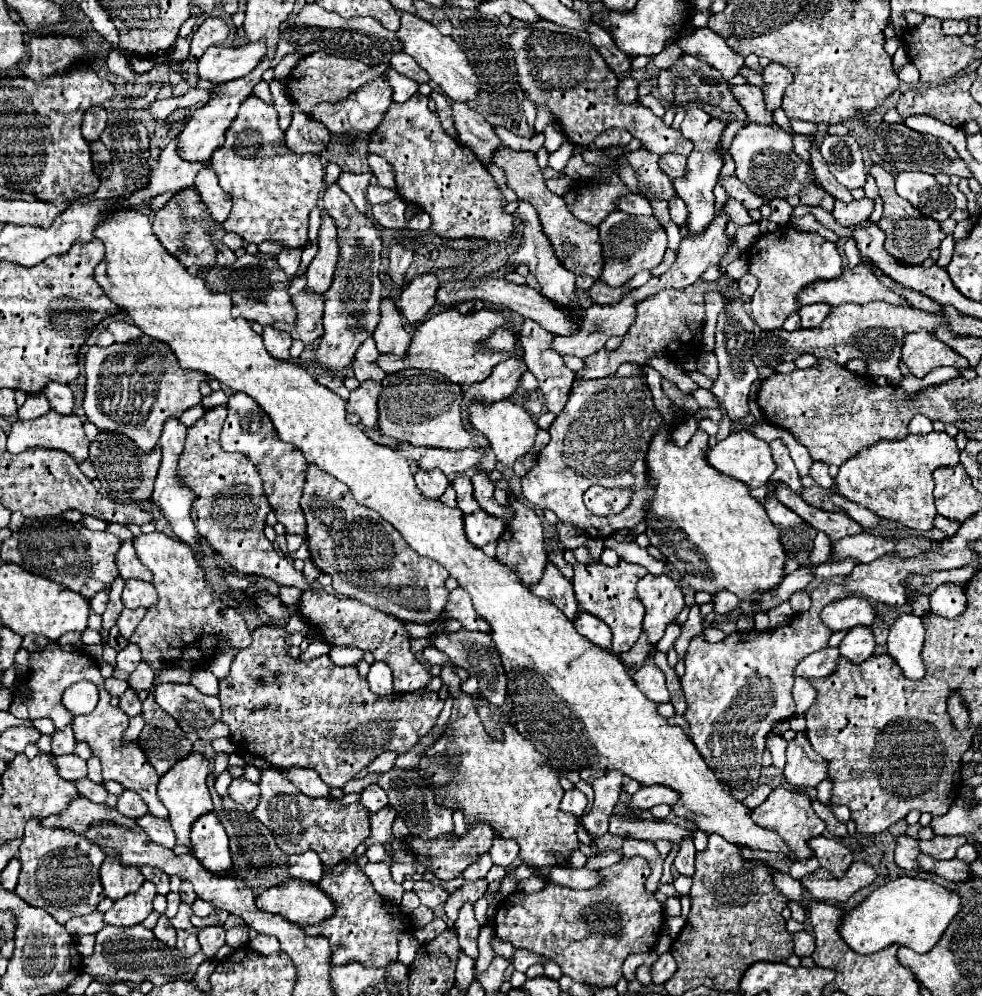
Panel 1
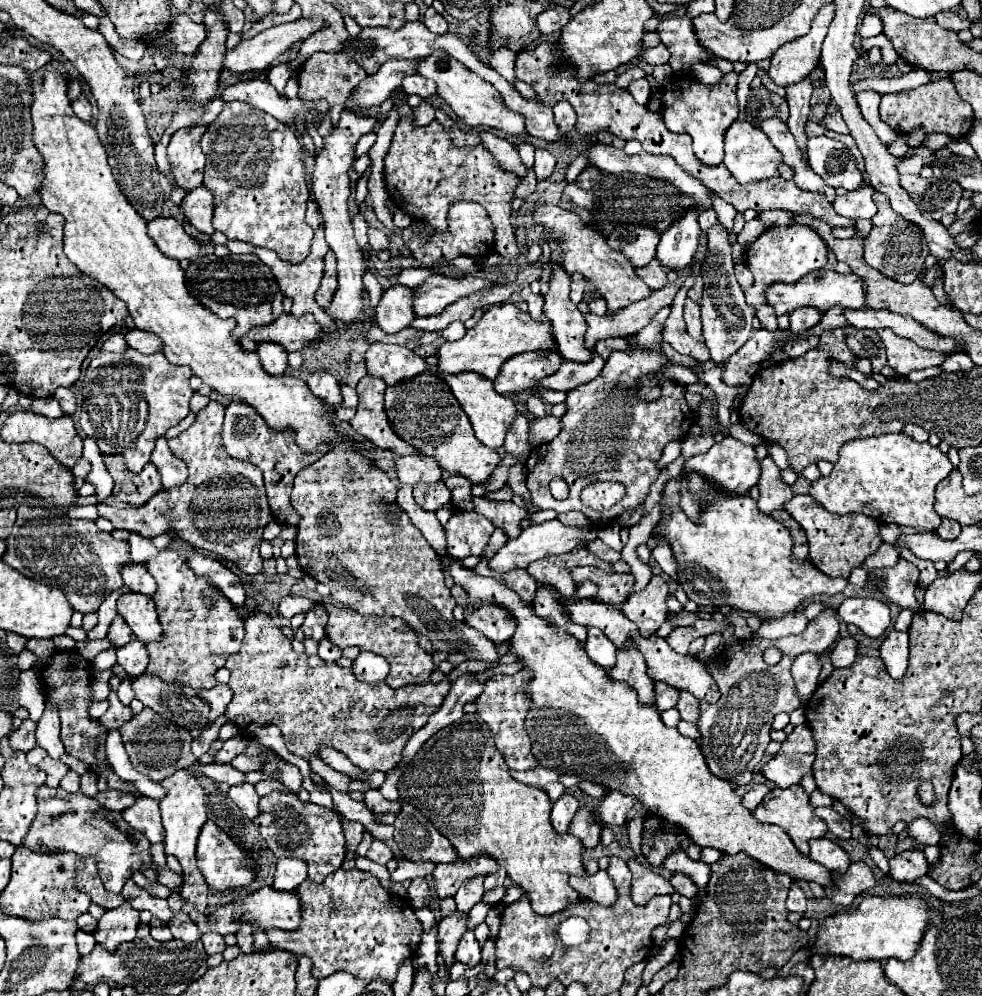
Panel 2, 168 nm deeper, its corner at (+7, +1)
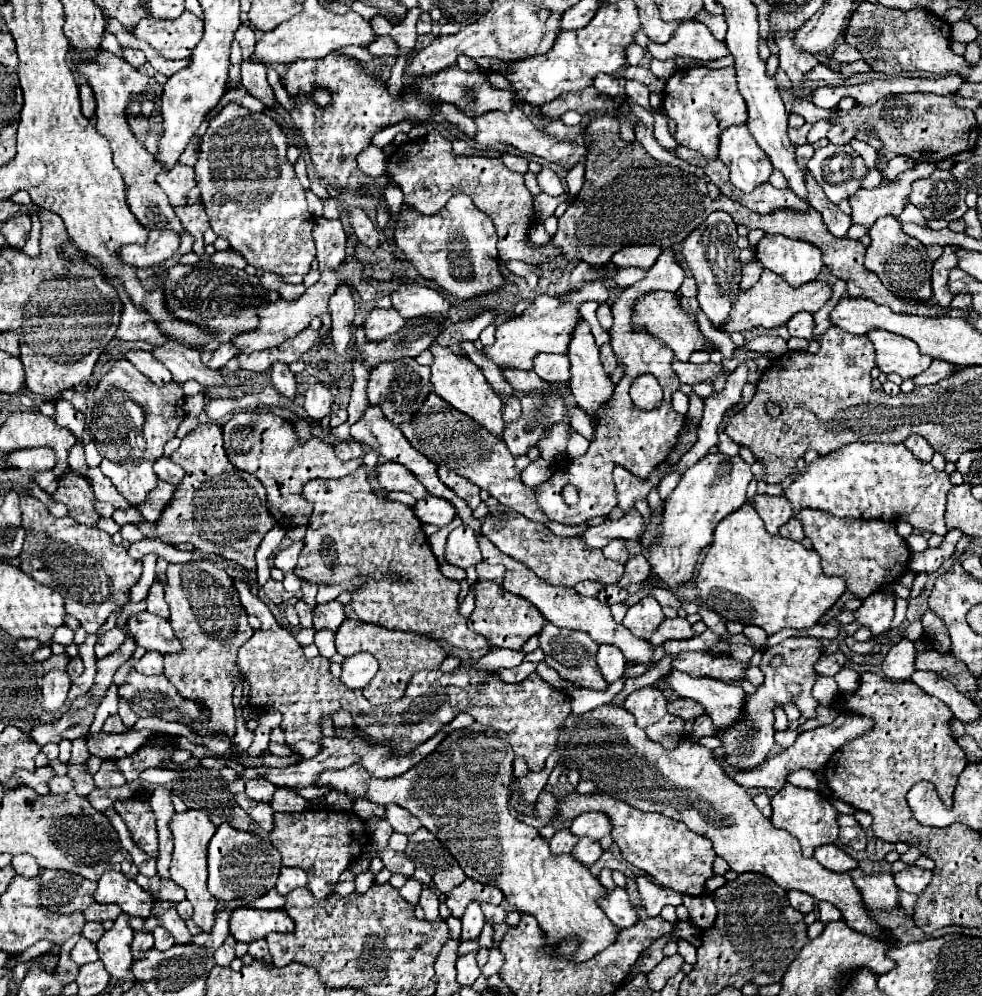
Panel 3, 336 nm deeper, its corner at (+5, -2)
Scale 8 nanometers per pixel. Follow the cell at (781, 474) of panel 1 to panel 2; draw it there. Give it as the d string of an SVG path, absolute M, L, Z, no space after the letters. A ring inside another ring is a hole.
M766 457L762 463L762 475L758 479L758 489L760 489L760 499L758 499L758 509L766 515L772 511L784 509L784 503L788 503L794 493L790 485L780 481L780 469L772 461L772 457Z

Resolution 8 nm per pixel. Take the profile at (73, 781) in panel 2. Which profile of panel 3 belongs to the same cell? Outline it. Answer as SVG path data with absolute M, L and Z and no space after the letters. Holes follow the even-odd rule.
M54 776L50 782L50 792L52 794L66 794L74 790L74 782L68 776Z

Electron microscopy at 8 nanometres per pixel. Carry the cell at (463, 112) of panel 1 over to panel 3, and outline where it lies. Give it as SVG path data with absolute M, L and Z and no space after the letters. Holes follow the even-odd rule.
M504 152L502 154L502 162L512 170L512 172L526 172L528 170L528 160L524 156L516 156L516 154L510 154L510 152Z

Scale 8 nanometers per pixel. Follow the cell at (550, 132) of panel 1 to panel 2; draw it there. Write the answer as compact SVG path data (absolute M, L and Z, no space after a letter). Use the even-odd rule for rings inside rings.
M536 149L536 163L534 163L532 169L534 169L538 181L548 179L552 175L552 171L554 171L554 165L556 165L556 161L554 161L554 157L552 157L550 151Z

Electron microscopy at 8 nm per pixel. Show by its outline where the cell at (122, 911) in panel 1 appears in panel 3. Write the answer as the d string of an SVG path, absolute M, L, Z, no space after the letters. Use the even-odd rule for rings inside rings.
M120 914L114 920L114 926L110 930L104 932L104 936L98 940L98 952L100 952L100 960L104 962L108 974L112 978L124 978L126 972L132 966L132 938L134 938L134 930L128 924L130 916L128 914Z

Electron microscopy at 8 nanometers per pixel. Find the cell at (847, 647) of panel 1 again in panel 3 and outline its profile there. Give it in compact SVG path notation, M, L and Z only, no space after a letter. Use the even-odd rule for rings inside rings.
M838 650L838 652L832 654L832 656L822 656L822 658L814 664L814 668L816 668L816 672L822 674L822 676L834 676L836 672L840 672L840 670L844 668L844 664L846 664L846 656Z

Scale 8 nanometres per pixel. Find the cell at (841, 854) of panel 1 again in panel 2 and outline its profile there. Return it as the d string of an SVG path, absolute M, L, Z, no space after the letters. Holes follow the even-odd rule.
M826 837L810 841L810 859L824 865L826 869L830 869L834 873L844 873L850 865L846 851Z

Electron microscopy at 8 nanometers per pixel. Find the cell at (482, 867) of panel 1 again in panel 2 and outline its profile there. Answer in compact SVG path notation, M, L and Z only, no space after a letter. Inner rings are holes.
M474 877L474 879L470 879L470 881L466 881L460 889L458 889L458 893L456 893L456 897L454 897L454 901L456 901L456 905L458 905L458 909L460 909L460 913L468 913L480 899L482 899L482 895L484 895L484 887L482 887L482 877L478 879L478 877Z

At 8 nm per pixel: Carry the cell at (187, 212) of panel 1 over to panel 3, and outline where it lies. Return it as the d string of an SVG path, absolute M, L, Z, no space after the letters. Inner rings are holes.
M150 230L146 246L124 246L122 260L138 268L160 266L170 260L180 246L180 234L174 230Z

